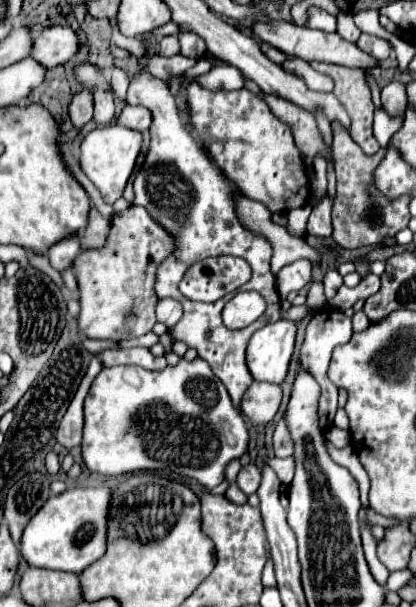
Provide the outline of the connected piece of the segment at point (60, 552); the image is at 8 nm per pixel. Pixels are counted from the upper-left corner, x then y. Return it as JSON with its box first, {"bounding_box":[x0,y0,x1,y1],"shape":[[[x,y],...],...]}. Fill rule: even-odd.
{"bounding_box":[20,486,110,574],"shape":[[[110,486],[70,488],[58,496],[50,496],[26,524],[20,538],[20,556],[32,568],[80,574],[104,554],[108,506]]]}

